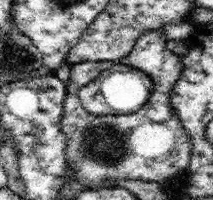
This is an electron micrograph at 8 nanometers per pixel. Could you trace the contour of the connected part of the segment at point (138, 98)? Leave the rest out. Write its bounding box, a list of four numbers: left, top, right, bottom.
[78,64,153,115]

